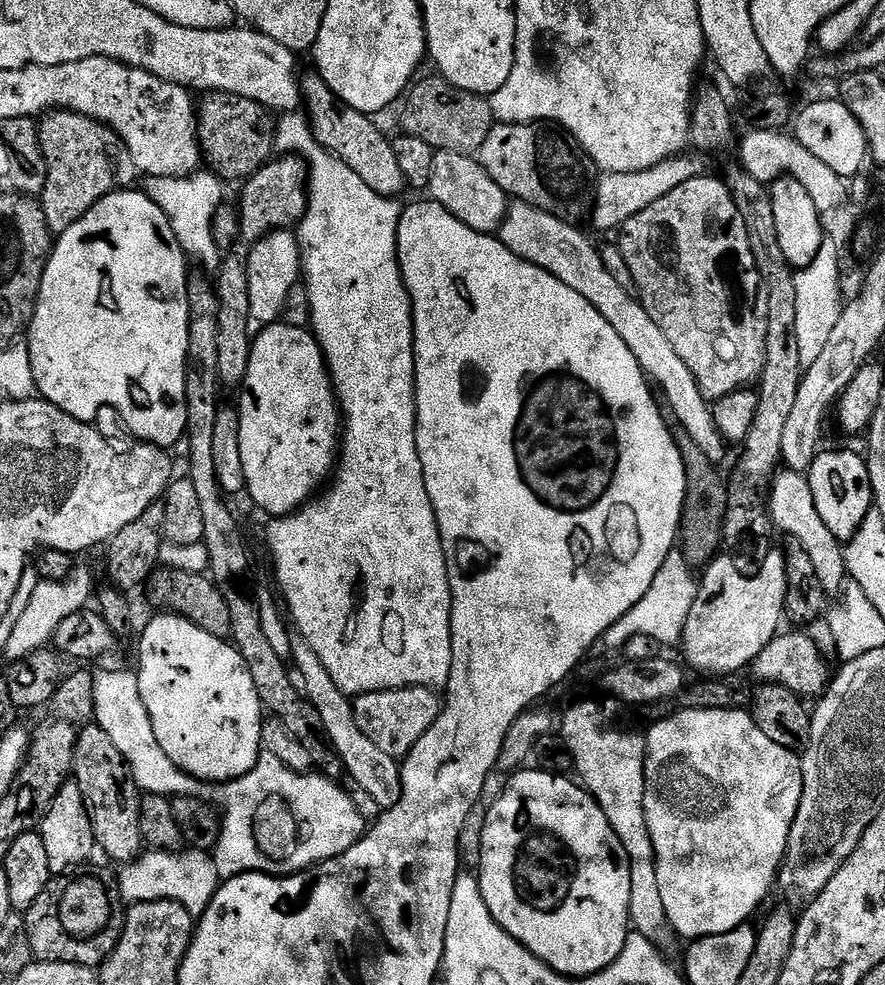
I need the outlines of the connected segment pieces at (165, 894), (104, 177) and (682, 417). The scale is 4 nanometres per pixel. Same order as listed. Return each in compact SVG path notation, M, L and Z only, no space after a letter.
M148 850L132 863L123 865L119 871L120 894L129 905L169 900L181 903L195 918L203 916L222 883L215 859L204 850L179 852Z
M53 110L39 121L40 149L48 167L46 186L40 205L46 214L46 226L59 234L70 230L102 198L111 192L131 189L138 179L134 158L113 128L107 128L77 112Z
M516 202L509 207L504 221L500 223L498 239L510 251L518 254L518 258L554 274L554 278L566 282L570 290L582 294L586 302L593 304L598 314L602 314L602 318L606 318L606 322L610 322L610 326L618 330L618 338L622 338L622 342L630 346L630 354L638 358L638 366L644 375L657 389L660 387L664 391L663 399L674 410L678 422L682 422L690 438L694 438L694 442L702 446L706 458L723 461L725 438L714 422L709 401L704 399L694 374L690 374L690 366L686 366L686 362L678 358L674 346L670 346L670 341L666 334L662 334L658 322L654 322L654 318L646 314L639 299L629 289L618 286L618 281L602 262L600 248L592 245L580 230L577 225L562 222L554 218L554 214L546 214L541 208L531 208L528 204Z

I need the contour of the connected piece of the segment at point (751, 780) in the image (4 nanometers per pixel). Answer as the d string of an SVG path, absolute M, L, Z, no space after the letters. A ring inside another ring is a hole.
M737 706L726 710L676 710L657 719L656 725L646 732L644 746L644 813L646 814L646 830L650 830L650 842L656 855L658 870L658 891L662 893L662 906L666 906L668 927L677 937L685 936L691 942L710 935L726 934L740 924L747 924L751 916L760 908L760 903L768 896L772 884L777 883L780 865L788 853L790 830L794 826L794 818L798 814L798 806L802 802L804 782L802 776L802 759L795 751L778 746L773 739L762 734L751 711Z

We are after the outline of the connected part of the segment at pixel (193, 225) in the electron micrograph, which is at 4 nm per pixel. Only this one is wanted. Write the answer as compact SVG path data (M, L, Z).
M198 170L190 176L149 176L143 182L142 190L166 214L185 255L202 263L205 271L217 271L222 250L214 242L212 226L214 212L225 199L223 181L210 170Z

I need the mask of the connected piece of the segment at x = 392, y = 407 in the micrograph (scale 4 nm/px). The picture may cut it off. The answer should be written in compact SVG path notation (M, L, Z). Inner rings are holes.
M299 111L289 112L279 117L278 123L276 124L276 148L279 149L281 153L295 154L299 156L305 161L308 168L308 205L306 206L305 214L298 225L300 262L302 265L302 276L306 281L308 297L310 298L310 310L312 311L310 328L328 361L328 370L332 373L332 382L336 390L336 399L342 413L342 439L338 449L338 463L334 469L334 479L319 493L319 495L309 500L299 512L292 512L289 516L281 516L273 519L271 521L272 525L268 528L268 548L272 551L273 562L276 563L276 580L280 583L280 588L284 591L285 598L292 603L292 616L290 612L290 620L294 625L295 631L302 639L305 639L306 642L310 644L314 653L318 654L319 661L322 662L323 666L326 666L327 673L330 674L334 682L337 683L337 686L339 686L341 691L343 691L349 698L355 698L362 694L366 694L367 692L381 692L382 690L394 690L395 688L422 687L440 690L447 685L448 679L450 678L450 670L452 669L452 591L450 590L450 578L448 577L448 571L446 570L446 558L444 557L444 551L442 550L442 538L440 537L440 531L438 530L438 522L436 521L436 515L434 514L434 506L430 502L430 494L426 494L426 478L422 474L422 458L418 458L418 442L416 441L416 355L414 354L412 299L404 285L404 279L400 273L400 264L396 260L396 231L398 230L398 222L400 221L402 208L401 205L396 205L397 201L393 199L393 197L374 194L374 190L370 190L370 186L366 186L366 182L362 182L362 178L358 178L358 174L354 174L354 170L350 170L350 166L346 166L346 162L342 162L337 156L326 151L325 148L314 139L312 136L312 129L307 119L305 119Z

